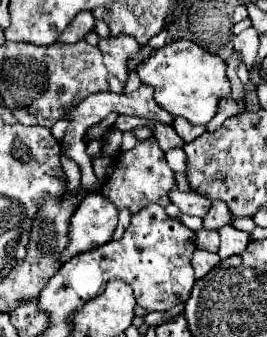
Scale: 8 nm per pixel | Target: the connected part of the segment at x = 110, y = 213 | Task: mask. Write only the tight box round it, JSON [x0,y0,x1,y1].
[62,192,116,262]

